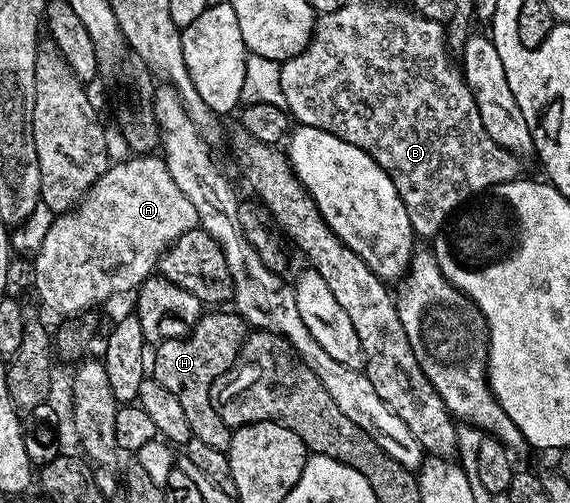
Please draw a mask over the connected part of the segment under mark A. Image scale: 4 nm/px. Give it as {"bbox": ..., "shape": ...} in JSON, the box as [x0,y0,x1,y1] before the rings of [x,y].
{"bbox":[33,154,200,317],"shape":[[[150,154],[127,158],[107,168],[76,210],[56,215],[41,240],[33,266],[33,284],[44,306],[62,317],[88,311],[114,294],[132,293],[156,271],[160,256],[171,243],[200,225],[197,210],[173,182],[164,157]]]}

